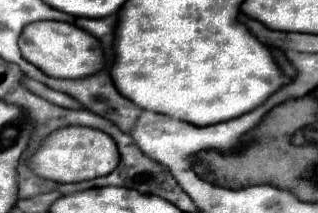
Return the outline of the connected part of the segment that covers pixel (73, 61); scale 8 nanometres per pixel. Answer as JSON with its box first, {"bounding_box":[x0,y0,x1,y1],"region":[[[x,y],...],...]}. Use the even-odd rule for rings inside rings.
{"bounding_box":[20,22,104,80],"region":[[[34,22],[26,26],[20,36],[20,50],[30,64],[54,78],[76,80],[82,76],[92,76],[98,72],[98,68],[104,68],[104,52],[98,40],[94,40],[94,36],[88,32],[82,32],[82,28],[76,24],[68,22]]]}

